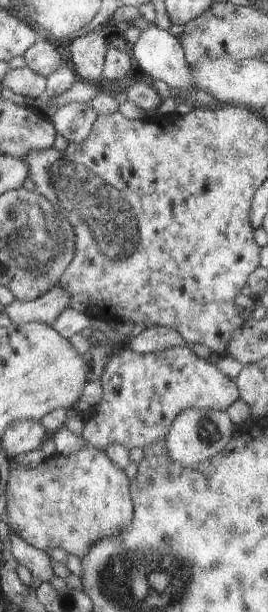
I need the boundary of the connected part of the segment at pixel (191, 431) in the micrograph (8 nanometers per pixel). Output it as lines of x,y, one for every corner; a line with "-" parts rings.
186,409
172,423
170,432
165,439
166,453
172,461
182,465
182,469
192,469
222,453
229,445
236,426
231,422
226,411
210,411

